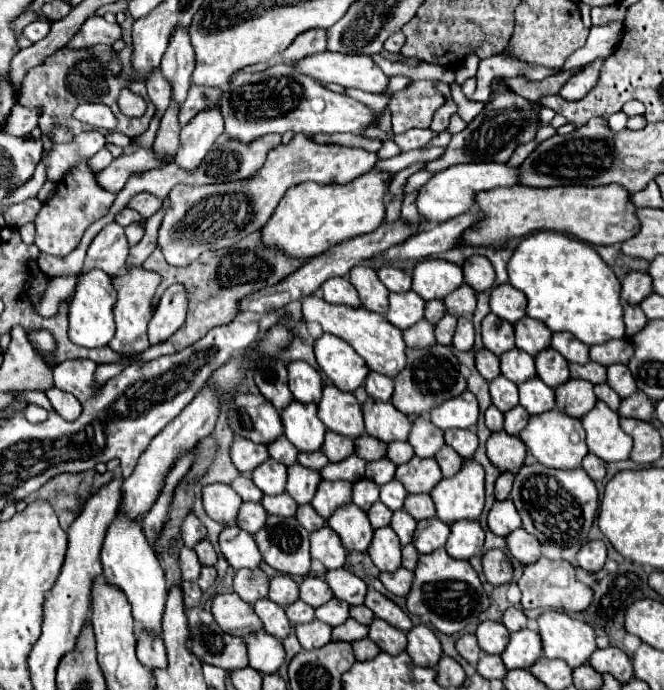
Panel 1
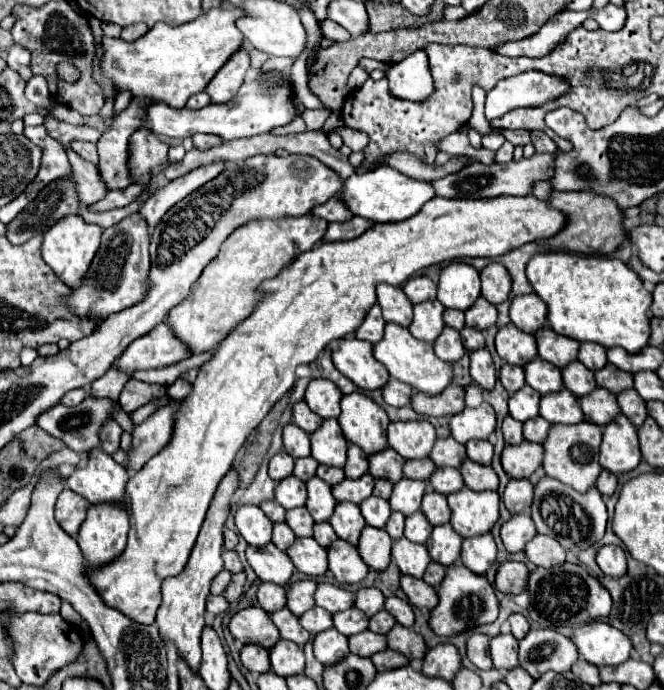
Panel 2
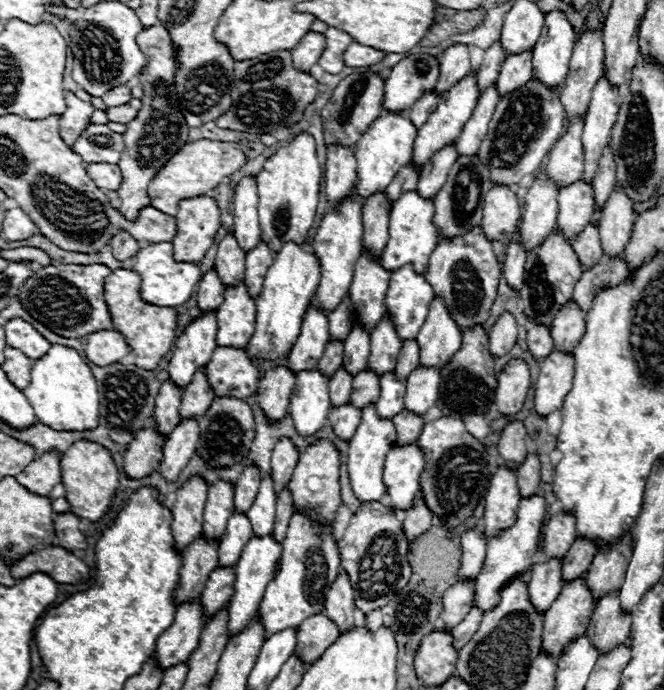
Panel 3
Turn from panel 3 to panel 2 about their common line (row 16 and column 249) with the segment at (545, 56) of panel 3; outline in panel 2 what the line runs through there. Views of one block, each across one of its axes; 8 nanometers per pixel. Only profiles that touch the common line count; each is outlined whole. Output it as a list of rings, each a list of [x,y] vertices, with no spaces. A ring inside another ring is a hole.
[[[272,542],[262,548],[248,546],[246,560],[262,582],[274,582],[274,584],[286,586],[294,572],[294,564],[290,562],[288,554],[278,550]]]

